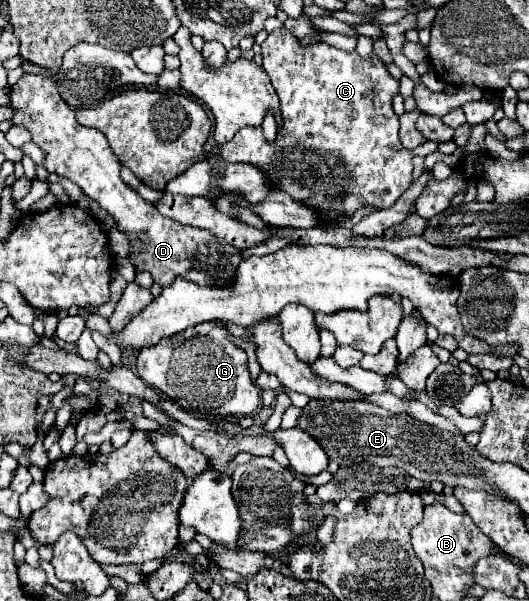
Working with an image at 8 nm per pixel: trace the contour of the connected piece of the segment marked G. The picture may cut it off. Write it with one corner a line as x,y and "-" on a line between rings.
223,321
199,323
193,329
162,339
137,355
137,375
151,387
157,387
185,411
203,417
239,417
253,415
261,403
259,387
251,381
247,369
247,353
229,339

